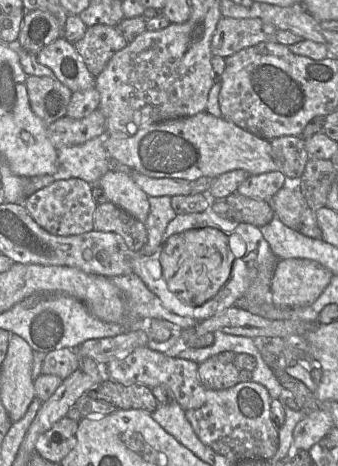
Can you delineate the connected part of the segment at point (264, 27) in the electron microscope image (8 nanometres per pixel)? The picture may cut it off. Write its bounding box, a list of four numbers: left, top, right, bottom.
[211,18,277,58]

